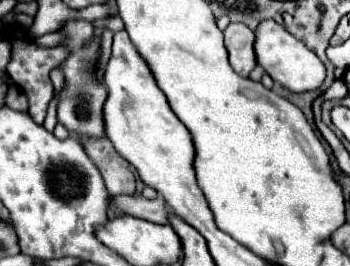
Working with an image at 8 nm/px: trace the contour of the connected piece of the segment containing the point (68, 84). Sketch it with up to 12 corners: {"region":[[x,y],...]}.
{"region":[[69,21],[59,123],[105,135],[107,91],[95,75],[99,41],[89,21]]}

